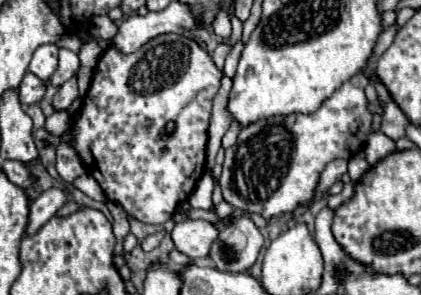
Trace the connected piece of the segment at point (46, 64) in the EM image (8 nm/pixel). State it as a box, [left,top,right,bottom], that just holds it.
[28,44,58,82]

